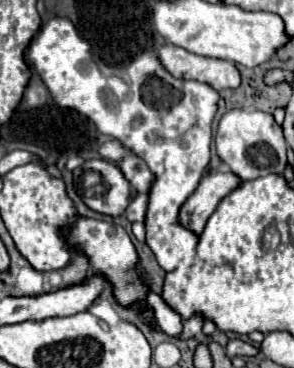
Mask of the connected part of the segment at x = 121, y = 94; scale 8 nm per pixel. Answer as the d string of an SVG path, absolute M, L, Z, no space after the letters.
M59 17L43 25L41 33L33 37L33 41L27 47L27 61L41 75L43 83L47 85L47 89L51 91L51 95L61 107L77 109L79 113L87 115L101 133L119 139L125 147L129 147L143 161L147 161L147 165L155 175L155 181L149 191L149 211L145 217L147 245L151 247L151 251L157 257L157 263L165 271L173 271L175 267L181 265L193 265L197 237L177 223L177 215L179 215L179 207L195 191L203 171L209 165L211 121L217 111L219 93L205 83L177 79L169 75L161 67L155 51L145 51L145 55L139 55L137 59L133 59L133 63L125 67L112 66L99 59L93 59L93 51L89 43L77 33L73 23L69 23L69 19L59 19Z

